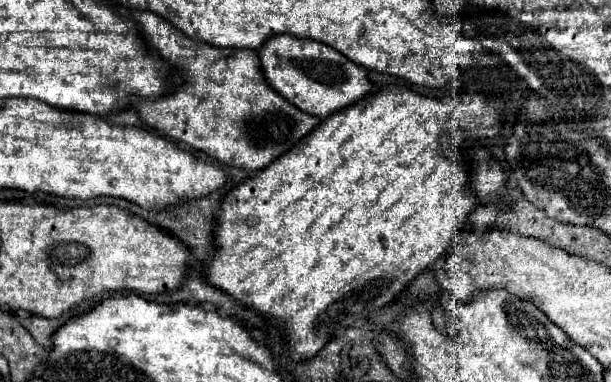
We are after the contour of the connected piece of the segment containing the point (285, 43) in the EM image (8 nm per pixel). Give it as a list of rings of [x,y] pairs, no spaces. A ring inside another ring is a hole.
[[[274,36],[258,50],[258,54],[264,78],[270,82],[270,86],[302,112],[318,118],[328,118],[336,110],[348,108],[374,92],[374,86],[362,66],[316,40]]]

